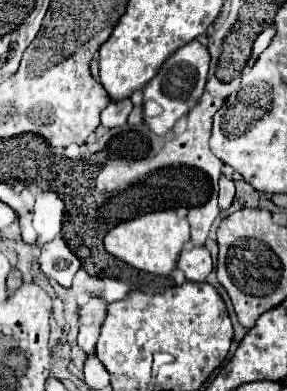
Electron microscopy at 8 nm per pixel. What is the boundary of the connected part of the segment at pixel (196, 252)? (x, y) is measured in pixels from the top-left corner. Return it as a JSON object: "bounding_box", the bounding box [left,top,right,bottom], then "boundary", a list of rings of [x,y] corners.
{"bounding_box":[177,247,213,283],"boundary":[[[191,247],[191,249],[181,251],[181,255],[177,259],[177,269],[183,271],[183,275],[189,281],[201,283],[211,273],[213,261],[211,261],[211,255],[205,247]]]}

